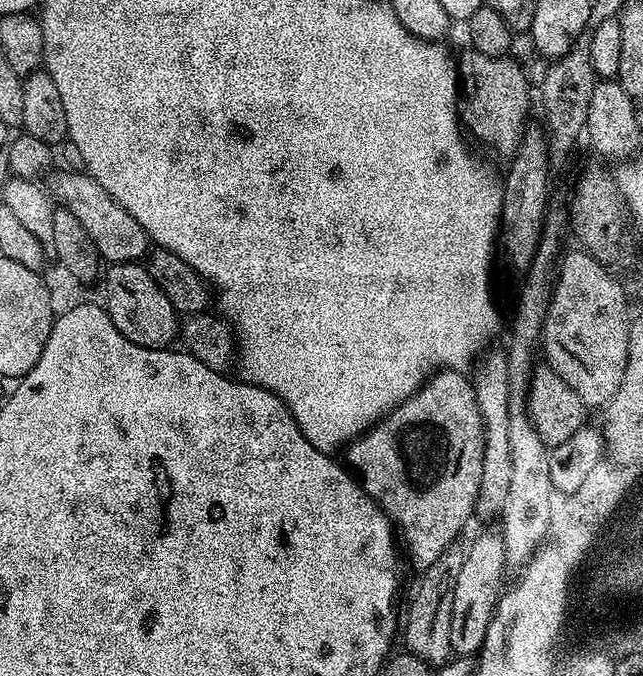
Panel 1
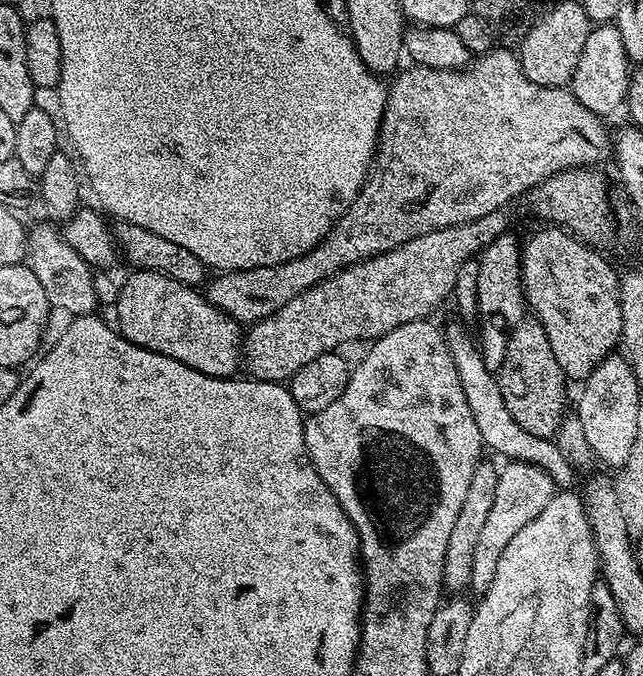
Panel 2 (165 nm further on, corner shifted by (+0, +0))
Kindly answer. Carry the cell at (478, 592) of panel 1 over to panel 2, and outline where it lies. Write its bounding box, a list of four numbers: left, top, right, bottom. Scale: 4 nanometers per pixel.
[469,461,556,596]

